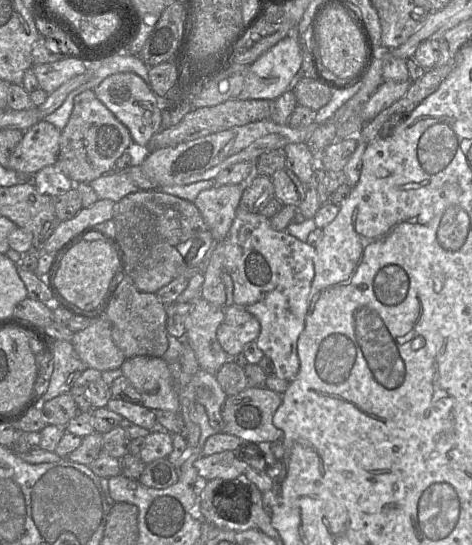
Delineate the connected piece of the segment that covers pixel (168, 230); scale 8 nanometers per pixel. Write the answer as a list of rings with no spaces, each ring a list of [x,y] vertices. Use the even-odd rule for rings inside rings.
[[[139,190],[116,202],[113,221],[124,254],[123,273],[145,293],[156,293],[177,276],[203,273],[217,244],[193,202],[159,190]]]

